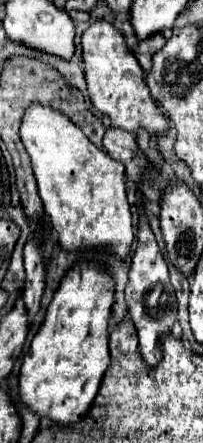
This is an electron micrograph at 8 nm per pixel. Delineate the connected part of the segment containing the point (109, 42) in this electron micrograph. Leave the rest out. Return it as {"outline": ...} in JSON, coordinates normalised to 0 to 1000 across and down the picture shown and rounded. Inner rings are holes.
{"outline":[[[483,43],[414,70],[394,97],[443,228],[502,260],[542,264],[542,282],[650,300],[690,287],[709,287],[749,305],[818,300],[828,269],[739,219],[739,205],[709,183],[709,160],[660,120],[631,111],[611,79],[522,43]]]}

